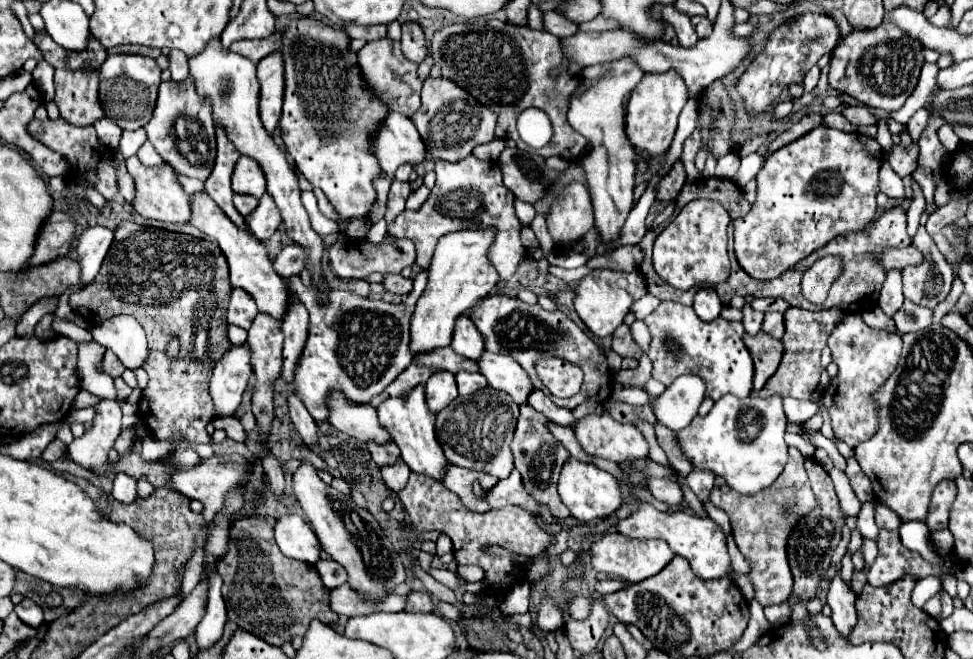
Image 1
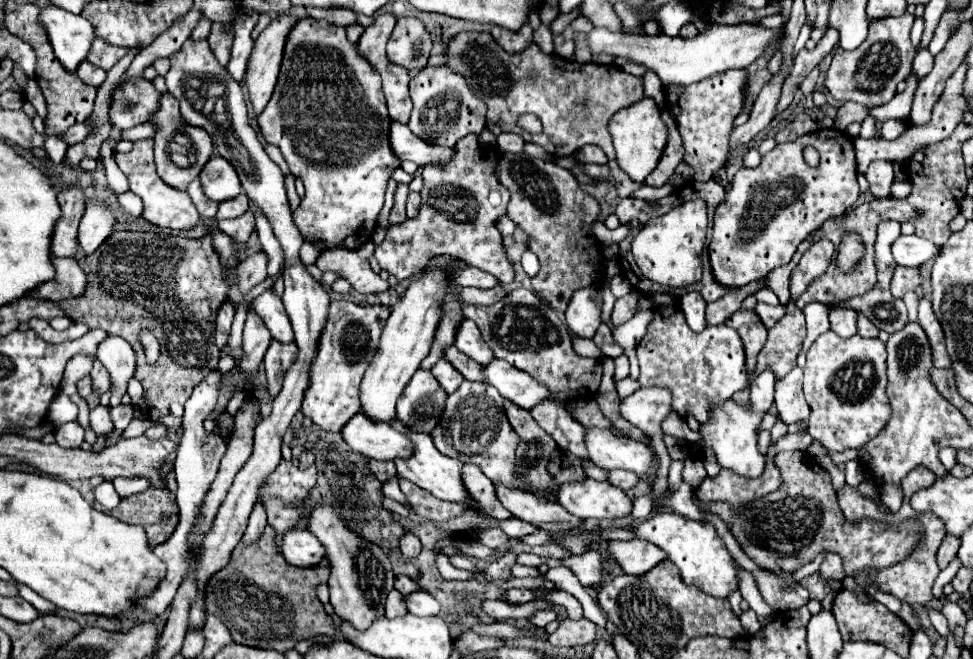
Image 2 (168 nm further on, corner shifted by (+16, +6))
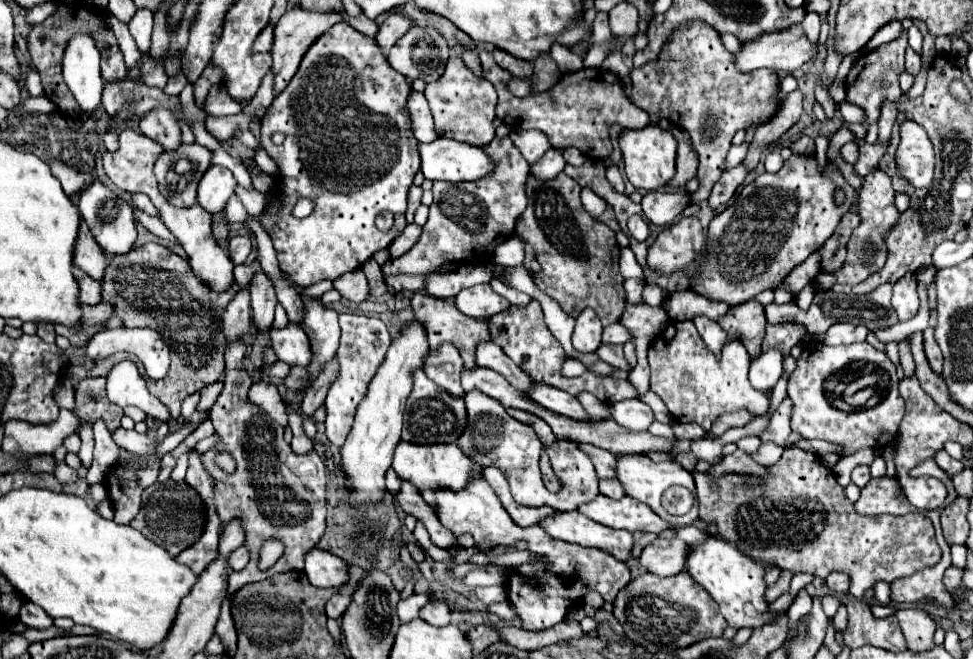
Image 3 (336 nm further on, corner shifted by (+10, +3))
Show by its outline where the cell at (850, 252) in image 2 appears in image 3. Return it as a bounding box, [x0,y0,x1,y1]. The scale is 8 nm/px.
[814,169,900,289]

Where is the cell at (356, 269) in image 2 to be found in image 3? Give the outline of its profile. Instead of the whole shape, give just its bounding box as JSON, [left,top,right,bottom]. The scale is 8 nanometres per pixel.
[334,269,368,301]

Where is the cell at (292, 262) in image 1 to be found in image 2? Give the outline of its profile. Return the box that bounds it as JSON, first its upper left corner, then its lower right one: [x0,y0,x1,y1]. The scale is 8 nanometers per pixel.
[238,250,268,294]

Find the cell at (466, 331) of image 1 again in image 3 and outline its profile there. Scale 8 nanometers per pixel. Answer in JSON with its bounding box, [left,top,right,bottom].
[476,341,532,391]

